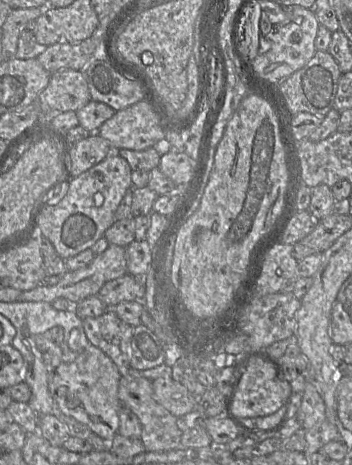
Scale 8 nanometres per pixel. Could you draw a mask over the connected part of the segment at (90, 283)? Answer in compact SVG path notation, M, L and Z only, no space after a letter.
M115 244L109 247L85 267L75 271L67 271L63 278L53 286L37 286L32 290L22 291L18 296L21 302L48 302L52 303L56 299L64 298L73 303L78 303L89 296L98 295L103 285L111 280L123 277L127 272L126 248Z

